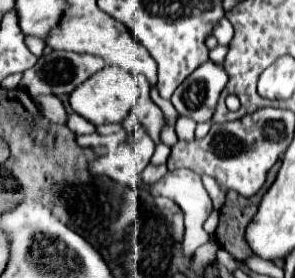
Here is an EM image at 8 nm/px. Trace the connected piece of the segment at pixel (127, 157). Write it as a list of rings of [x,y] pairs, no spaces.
[[[137,122],[133,134],[117,146],[115,152],[109,152],[97,158],[91,164],[93,174],[105,174],[111,180],[127,184],[131,188],[141,186],[141,172],[149,164],[149,158],[155,152],[155,144],[141,122]]]

